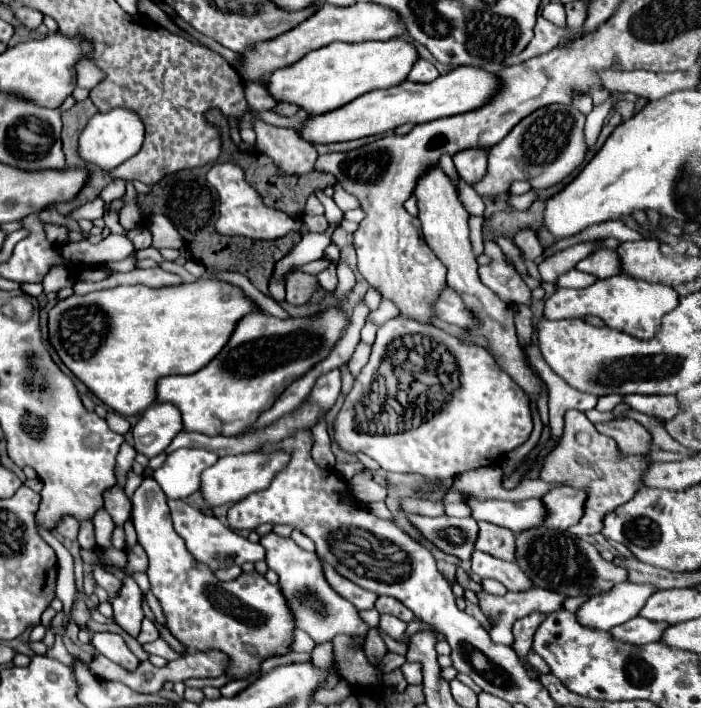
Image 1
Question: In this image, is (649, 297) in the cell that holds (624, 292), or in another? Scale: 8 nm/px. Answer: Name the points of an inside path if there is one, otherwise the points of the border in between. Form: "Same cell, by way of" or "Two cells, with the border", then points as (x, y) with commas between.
Same cell, by way of (636, 299)

